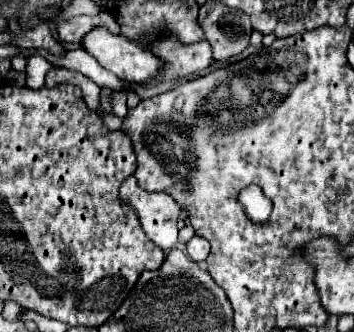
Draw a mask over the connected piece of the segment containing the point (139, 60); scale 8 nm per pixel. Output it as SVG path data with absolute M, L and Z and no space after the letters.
M93 28L81 40L85 52L89 52L103 68L117 74L123 80L147 82L161 70L161 60L137 42L125 40L125 36L113 36L107 28Z

